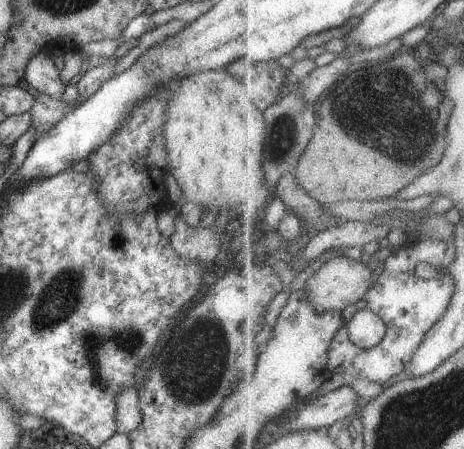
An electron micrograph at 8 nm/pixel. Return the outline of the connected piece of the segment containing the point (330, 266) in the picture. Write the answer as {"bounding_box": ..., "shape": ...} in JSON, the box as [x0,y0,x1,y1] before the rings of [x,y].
{"bounding_box":[306,256,378,312],"shape":[[[339,256],[329,260],[306,282],[306,289],[311,299],[321,310],[341,310],[344,312],[349,306],[358,304],[374,289],[378,280],[374,279],[373,266],[348,256]]]}

